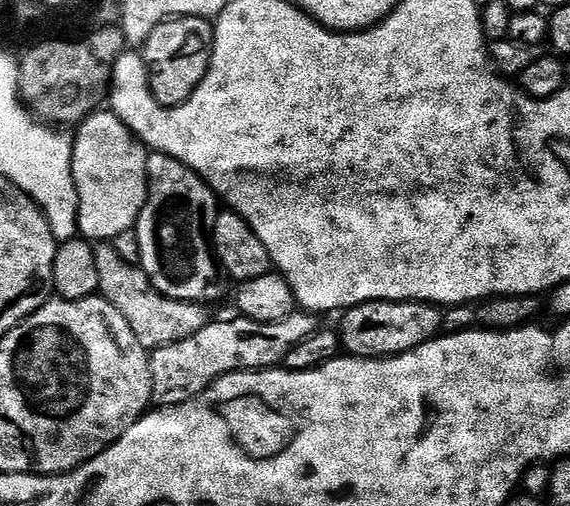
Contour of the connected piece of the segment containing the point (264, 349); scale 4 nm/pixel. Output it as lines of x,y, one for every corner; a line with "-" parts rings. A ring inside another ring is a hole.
295,309
283,321
260,323
232,317
222,323
211,321
199,333
178,343
152,348
149,355
149,394
158,408
174,407
206,391
216,379
236,371
263,371
276,368
306,337
319,329
312,311

